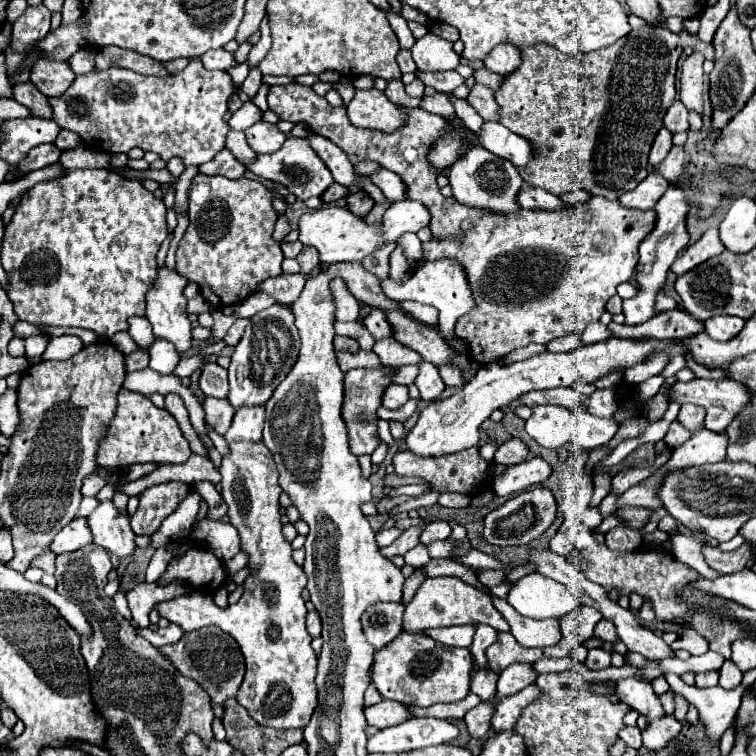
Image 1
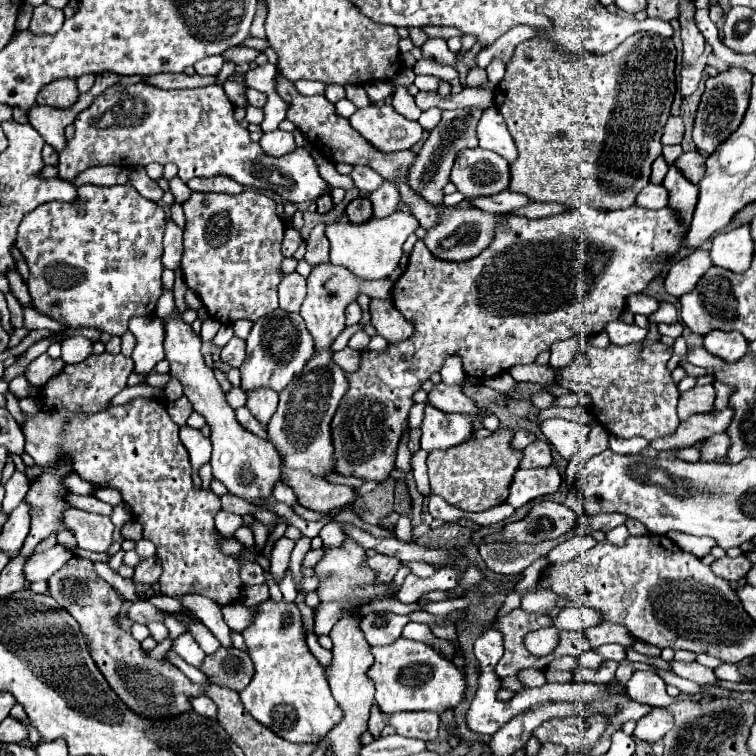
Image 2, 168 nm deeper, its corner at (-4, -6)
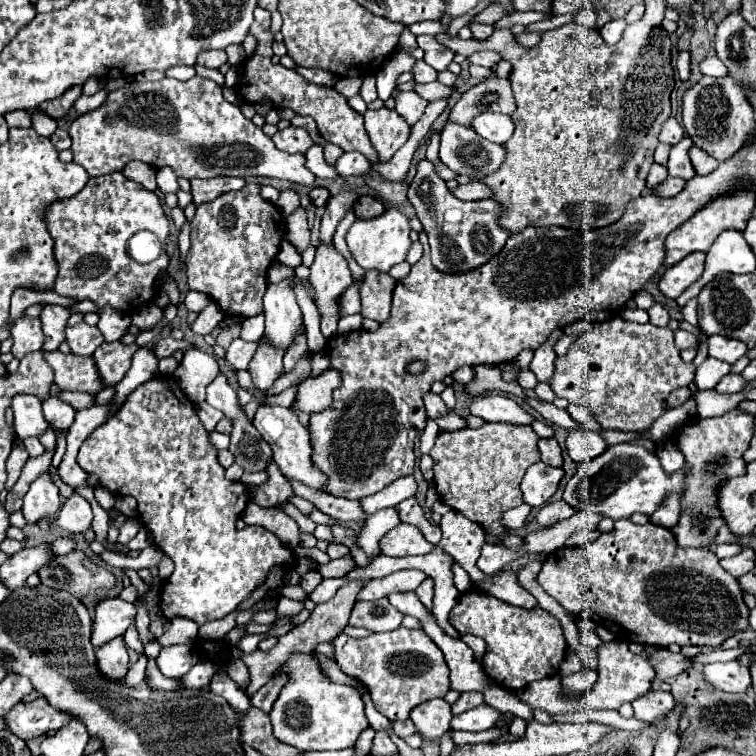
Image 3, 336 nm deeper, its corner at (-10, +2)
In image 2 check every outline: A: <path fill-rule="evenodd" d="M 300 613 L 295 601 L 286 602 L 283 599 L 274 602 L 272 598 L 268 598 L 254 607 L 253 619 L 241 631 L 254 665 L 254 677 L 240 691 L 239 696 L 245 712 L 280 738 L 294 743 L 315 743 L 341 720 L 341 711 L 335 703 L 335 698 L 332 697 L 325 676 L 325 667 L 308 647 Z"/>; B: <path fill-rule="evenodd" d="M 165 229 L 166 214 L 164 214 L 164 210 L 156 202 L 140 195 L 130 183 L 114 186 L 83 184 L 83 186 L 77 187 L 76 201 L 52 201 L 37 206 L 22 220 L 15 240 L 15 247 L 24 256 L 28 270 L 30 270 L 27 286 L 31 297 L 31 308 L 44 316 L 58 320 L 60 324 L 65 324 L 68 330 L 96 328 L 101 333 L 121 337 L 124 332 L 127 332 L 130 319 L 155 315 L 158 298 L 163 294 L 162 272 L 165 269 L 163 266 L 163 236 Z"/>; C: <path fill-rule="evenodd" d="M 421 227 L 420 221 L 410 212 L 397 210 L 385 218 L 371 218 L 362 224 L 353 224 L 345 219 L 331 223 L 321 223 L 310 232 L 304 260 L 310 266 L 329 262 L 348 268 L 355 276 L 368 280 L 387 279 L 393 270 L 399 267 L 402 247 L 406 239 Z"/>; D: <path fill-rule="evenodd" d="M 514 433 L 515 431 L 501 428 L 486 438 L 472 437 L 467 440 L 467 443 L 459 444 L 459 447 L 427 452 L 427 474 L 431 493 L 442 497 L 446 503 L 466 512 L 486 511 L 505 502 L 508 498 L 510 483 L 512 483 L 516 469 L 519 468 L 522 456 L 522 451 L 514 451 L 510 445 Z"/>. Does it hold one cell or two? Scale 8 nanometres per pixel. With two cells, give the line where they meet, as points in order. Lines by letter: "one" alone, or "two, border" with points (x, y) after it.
A: one
B: one
C: two, border (327, 223), (324, 226), (324, 234), (328, 243), (329, 261)
D: one

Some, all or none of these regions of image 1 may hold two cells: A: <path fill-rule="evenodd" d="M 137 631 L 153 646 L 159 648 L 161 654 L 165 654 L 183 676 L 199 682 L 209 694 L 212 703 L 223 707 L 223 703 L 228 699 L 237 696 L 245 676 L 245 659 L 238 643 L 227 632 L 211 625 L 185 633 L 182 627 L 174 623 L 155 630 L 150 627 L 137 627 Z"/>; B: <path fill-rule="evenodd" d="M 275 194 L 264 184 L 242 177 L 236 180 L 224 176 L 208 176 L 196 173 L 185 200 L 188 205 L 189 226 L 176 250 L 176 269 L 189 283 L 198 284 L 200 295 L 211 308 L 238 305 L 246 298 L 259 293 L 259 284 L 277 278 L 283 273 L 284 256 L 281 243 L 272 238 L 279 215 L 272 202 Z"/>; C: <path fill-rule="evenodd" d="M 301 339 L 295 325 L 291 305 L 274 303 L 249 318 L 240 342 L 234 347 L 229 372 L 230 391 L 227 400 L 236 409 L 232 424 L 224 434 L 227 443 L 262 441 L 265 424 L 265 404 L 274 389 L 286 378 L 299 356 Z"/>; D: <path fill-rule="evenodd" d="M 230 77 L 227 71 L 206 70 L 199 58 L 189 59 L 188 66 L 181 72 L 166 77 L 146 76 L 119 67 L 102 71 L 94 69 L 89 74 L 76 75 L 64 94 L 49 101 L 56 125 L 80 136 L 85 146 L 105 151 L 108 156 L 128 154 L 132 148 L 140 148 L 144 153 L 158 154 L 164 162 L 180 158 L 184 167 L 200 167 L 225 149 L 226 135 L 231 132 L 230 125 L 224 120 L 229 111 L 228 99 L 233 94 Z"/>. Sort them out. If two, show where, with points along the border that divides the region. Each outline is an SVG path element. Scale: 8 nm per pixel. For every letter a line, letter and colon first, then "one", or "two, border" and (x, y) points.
A: two, border (185, 633), (173, 643), (158, 647)
B: one
C: two, border (264, 405), (244, 405), (236, 409)
D: one

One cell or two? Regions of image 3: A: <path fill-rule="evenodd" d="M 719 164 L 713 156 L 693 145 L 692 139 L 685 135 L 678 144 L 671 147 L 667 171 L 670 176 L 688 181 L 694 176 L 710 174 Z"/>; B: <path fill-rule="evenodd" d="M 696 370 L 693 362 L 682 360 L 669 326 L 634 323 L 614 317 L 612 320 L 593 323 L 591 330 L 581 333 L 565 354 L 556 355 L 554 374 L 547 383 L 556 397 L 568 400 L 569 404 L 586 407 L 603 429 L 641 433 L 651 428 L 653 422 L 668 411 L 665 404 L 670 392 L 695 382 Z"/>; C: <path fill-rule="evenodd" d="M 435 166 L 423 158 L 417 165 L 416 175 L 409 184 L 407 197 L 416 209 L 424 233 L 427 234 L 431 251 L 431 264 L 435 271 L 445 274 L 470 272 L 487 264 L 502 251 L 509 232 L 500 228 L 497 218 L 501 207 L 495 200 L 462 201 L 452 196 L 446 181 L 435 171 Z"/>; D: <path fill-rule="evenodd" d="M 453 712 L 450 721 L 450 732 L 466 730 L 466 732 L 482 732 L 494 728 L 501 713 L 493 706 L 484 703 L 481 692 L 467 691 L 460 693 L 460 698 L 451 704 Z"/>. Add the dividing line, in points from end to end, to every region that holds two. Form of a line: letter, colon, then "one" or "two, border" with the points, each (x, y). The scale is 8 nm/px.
A: two, border (693, 145), (688, 150), (688, 157), (697, 175)
B: one
C: one
D: two, border (483, 703), (468, 709), (453, 715)

